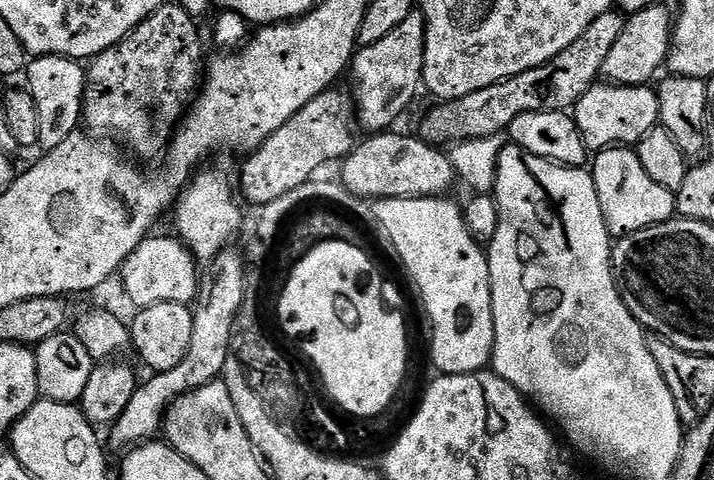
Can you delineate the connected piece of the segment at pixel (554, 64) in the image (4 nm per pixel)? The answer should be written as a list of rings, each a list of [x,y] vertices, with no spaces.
[[[616,10],[601,14],[590,22],[586,34],[582,34],[578,42],[570,42],[570,46],[566,46],[562,54],[550,58],[550,62],[534,70],[526,70],[526,74],[514,74],[514,78],[486,86],[486,90],[437,103],[437,108],[430,109],[420,124],[420,139],[437,146],[448,146],[461,140],[481,140],[507,133],[510,122],[521,114],[575,109],[582,94],[586,94],[586,90],[590,90],[601,79],[602,62],[606,62],[614,42],[618,42],[618,37],[622,35],[624,21],[625,17]]]

